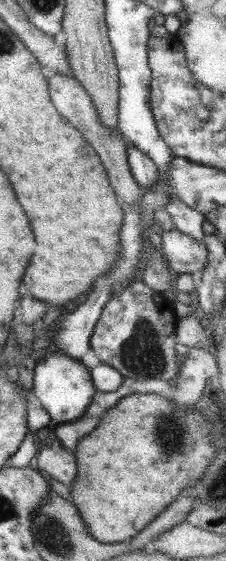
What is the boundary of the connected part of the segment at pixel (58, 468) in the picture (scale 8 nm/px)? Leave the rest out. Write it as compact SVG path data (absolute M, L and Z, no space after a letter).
M44 426L33 435L40 446L37 455L38 470L72 490L72 481L76 479L76 473L78 473L75 452L62 447L53 427Z

